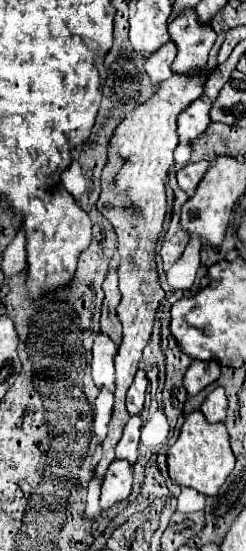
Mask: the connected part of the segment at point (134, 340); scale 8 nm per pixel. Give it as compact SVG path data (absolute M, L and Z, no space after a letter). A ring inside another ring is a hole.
M170 77L160 83L158 91L140 107L130 111L124 121L116 127L110 141L108 165L102 171L102 193L98 199L98 211L114 225L118 235L118 279L122 301L118 307L118 317L122 323L122 345L114 357L116 361L116 401L112 421L108 425L108 435L102 441L102 459L94 473L104 477L108 465L114 461L114 447L122 437L122 429L130 419L124 399L128 387L134 381L138 363L142 359L142 349L150 341L152 323L160 301L164 299L164 289L158 283L154 247L162 231L162 221L166 213L166 177L174 163L174 149L178 145L176 119L178 115L198 97L202 97L202 81L192 81L192 77Z

